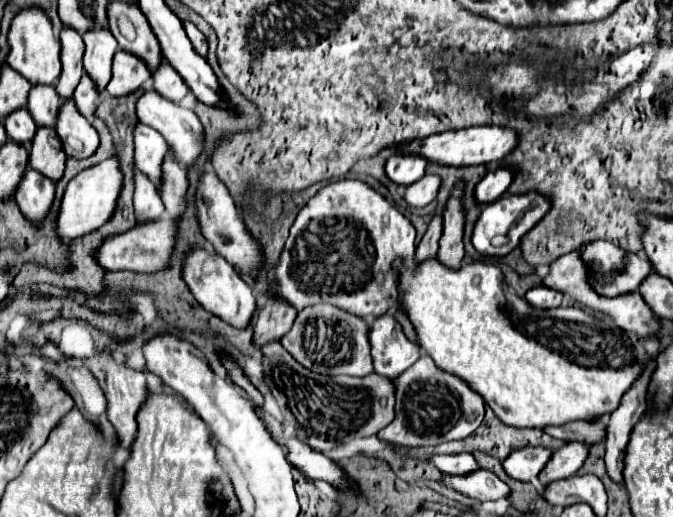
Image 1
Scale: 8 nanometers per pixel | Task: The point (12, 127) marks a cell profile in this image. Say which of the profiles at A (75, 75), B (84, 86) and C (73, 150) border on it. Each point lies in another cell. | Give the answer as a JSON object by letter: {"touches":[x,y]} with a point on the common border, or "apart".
{"A":"apart","B":"apart","C":"apart"}

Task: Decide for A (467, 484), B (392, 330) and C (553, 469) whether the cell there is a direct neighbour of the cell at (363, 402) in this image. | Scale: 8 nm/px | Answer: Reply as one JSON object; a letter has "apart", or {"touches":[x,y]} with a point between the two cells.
{"A":"apart","B":{"touches":[384,375]},"C":"apart"}

